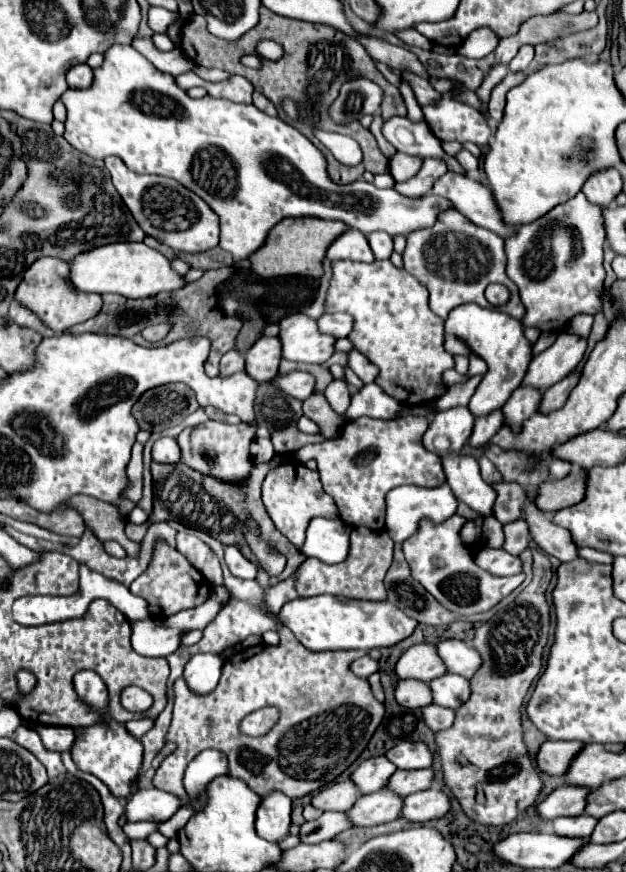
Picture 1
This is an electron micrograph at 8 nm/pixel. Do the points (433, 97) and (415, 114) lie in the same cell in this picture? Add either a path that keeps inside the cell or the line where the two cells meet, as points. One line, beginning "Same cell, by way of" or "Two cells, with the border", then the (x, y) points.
Two cells, with the border (402, 79), (406, 80), (406, 82), (410, 84), (412, 90), (414, 90), (414, 94), (416, 95), (416, 100), (418, 101), (418, 104), (422, 107)

